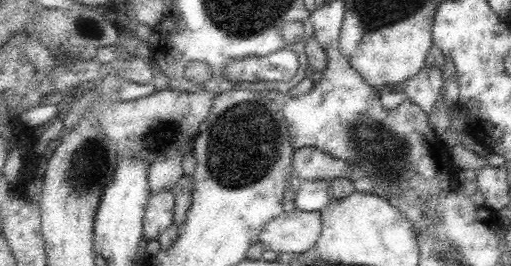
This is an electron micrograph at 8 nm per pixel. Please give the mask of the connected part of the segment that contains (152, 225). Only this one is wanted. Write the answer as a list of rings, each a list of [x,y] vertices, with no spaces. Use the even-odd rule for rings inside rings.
[[[172,189],[151,192],[145,202],[142,233],[147,241],[155,240],[173,222],[175,195]]]

